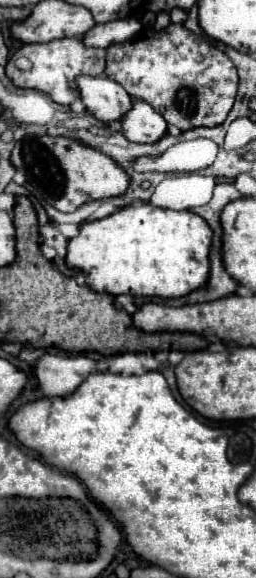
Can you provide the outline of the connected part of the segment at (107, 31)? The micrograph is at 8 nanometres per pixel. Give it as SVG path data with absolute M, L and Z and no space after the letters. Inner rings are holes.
M119 19L119 21L109 21L95 25L83 35L83 45L87 47L101 47L107 49L113 43L123 43L133 39L141 31L141 21L139 19Z

